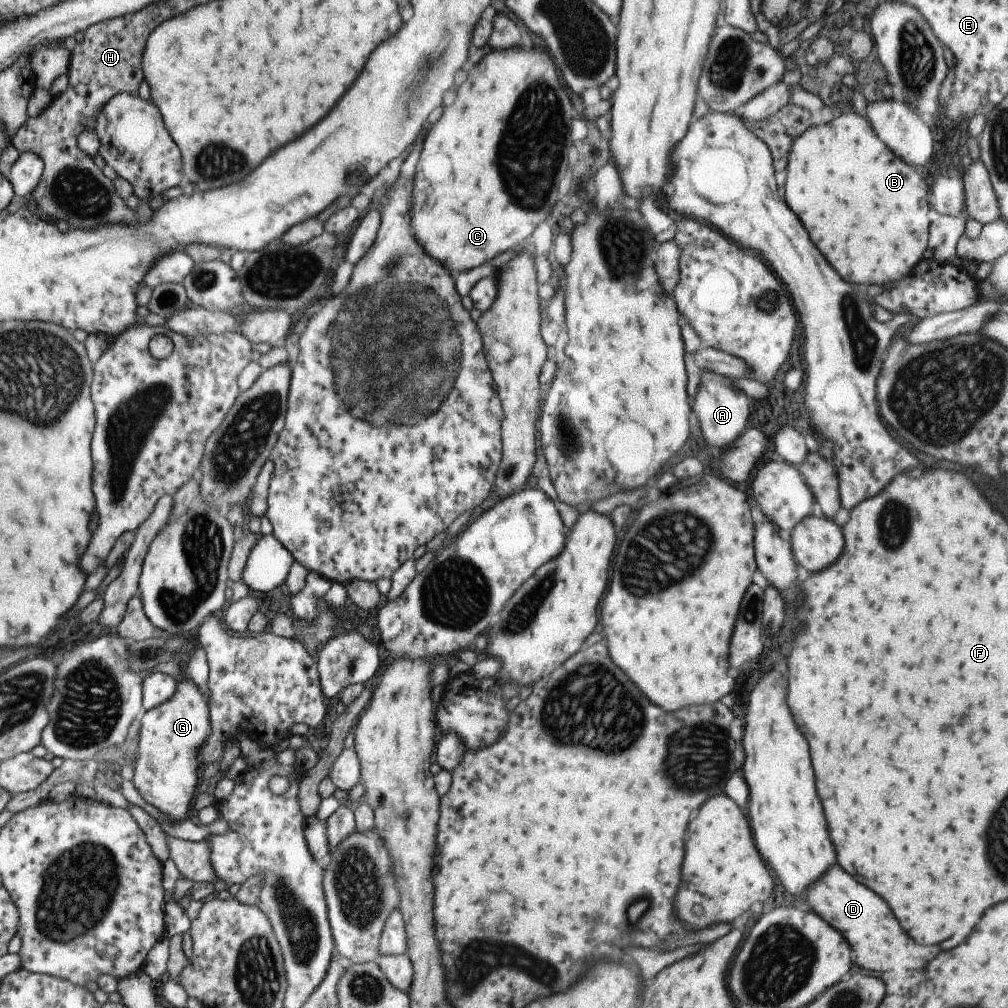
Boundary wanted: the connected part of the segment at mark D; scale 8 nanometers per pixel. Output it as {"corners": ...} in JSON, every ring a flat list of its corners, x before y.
{"corners":[[833,864,833,868,827,868,817,880,807,885,804,893,804,899,809,904,811,912,841,933,850,946,855,963,869,972,893,969,917,971,937,952,937,948,919,946,909,936,905,936,887,904,881,898,877,898,877,894,873,894,869,888,855,882,837,864]]}

